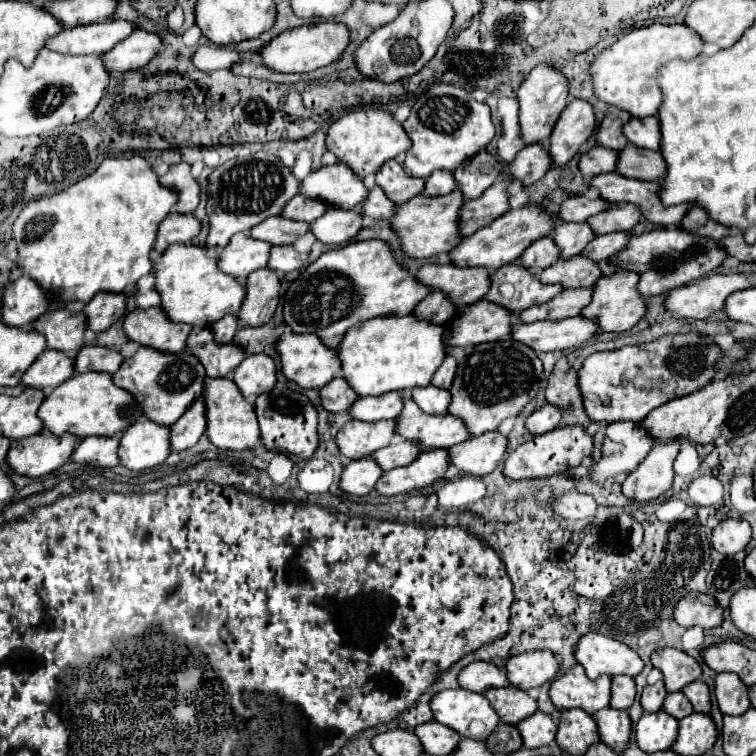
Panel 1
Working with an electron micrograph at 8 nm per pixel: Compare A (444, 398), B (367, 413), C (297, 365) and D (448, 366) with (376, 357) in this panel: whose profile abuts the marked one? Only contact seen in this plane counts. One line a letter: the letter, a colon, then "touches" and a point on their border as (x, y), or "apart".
A: touches (419, 386)
B: touches (384, 394)
C: touches (340, 360)
D: touches (437, 369)

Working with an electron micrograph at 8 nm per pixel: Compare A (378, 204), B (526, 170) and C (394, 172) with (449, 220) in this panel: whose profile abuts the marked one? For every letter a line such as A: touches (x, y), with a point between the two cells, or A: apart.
A: touches (394, 213)
B: apart
C: touches (410, 199)

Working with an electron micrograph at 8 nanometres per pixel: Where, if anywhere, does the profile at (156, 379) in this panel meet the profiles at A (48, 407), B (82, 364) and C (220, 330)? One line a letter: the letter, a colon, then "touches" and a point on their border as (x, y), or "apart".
A: touches (131, 393)
B: touches (119, 367)
C: apart

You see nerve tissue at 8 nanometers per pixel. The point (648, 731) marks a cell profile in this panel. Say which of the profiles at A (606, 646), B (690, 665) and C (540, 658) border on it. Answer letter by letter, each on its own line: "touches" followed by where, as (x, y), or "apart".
A: apart
B: apart
C: apart

